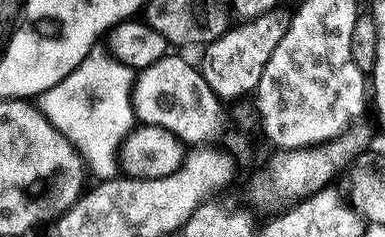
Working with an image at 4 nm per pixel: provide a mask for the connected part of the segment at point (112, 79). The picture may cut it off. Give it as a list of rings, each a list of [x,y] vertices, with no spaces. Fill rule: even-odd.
[[[94,48],[58,84],[39,95],[40,111],[50,120],[50,124],[63,136],[80,155],[83,165],[89,166],[97,179],[115,179],[118,174],[118,153],[124,137],[134,129],[134,111],[132,108],[132,88],[134,85],[134,70],[113,57],[107,49]]]

